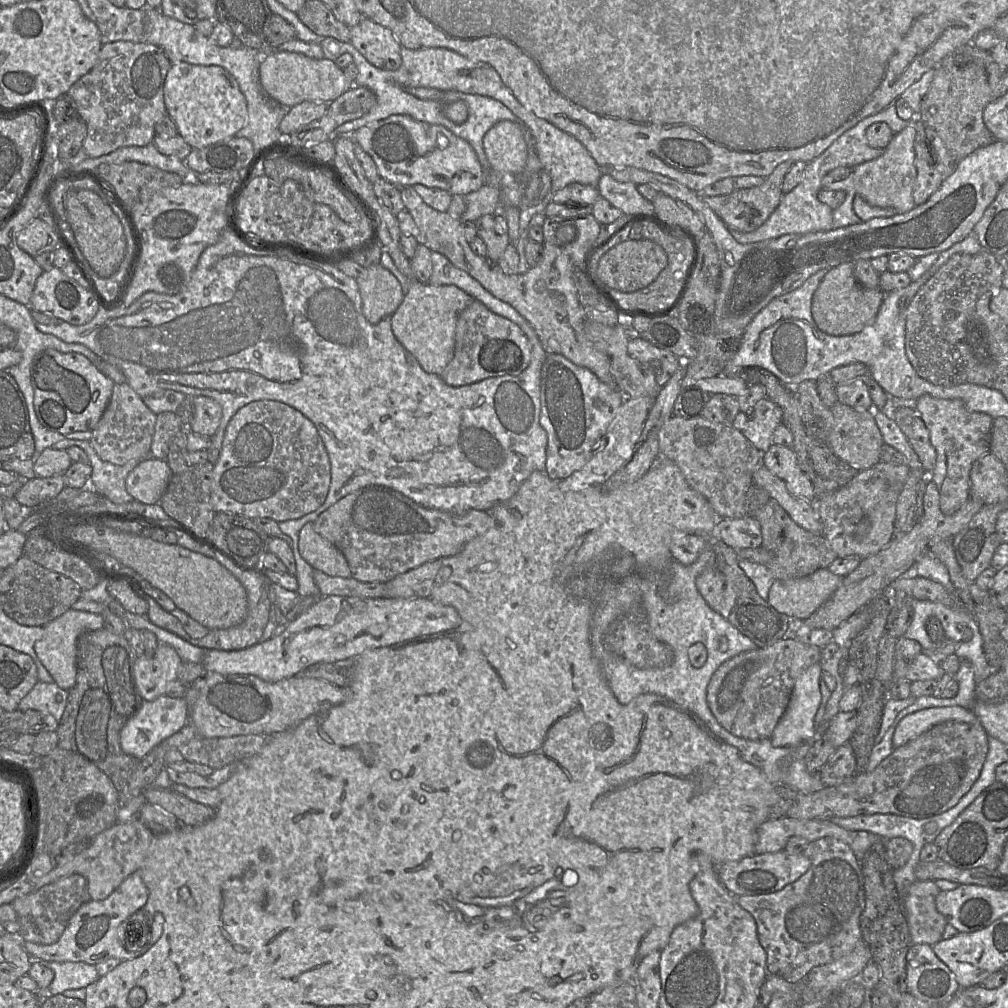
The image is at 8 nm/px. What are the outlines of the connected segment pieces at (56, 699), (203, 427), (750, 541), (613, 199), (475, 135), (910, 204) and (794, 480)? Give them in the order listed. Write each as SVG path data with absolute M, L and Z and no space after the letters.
M38 681L31 691L18 704L21 711L36 710L52 715L59 721L63 715L68 691L60 688L55 682Z
M194 396L192 400L194 417L188 427L188 431L200 436L212 437L221 421L222 409L220 404L207 396Z
M753 516L736 519L720 518L710 539L720 540L736 551L758 548L762 544L761 527Z
M606 172L600 176L597 189L601 197L623 214L630 216L653 210L652 203L639 194L636 184L619 182Z
M448 90L442 91L441 97L436 100L444 104L456 101L464 101L467 104L468 118L464 123L466 123L466 127L469 127L471 137L470 140L463 135L458 137L466 140L475 151L485 174L485 184L500 187L503 177L512 177L497 173L491 168L484 152L483 137L494 124L502 120L509 120L520 126L525 126L521 119L515 116L501 102L479 94Z
M909 121L905 128L893 135L882 155L850 167L838 167L829 171L821 180L823 189L853 192L869 205L894 209L896 214L909 212L916 205L912 197L916 178L913 143L915 128Z
M773 444L762 456L763 465L782 479L787 488L797 497L816 505L813 484L798 465L797 457L791 448Z

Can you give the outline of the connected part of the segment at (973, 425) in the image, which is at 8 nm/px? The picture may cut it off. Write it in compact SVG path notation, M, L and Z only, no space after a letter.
M929 395L917 398L914 409L927 427L936 450L936 464L929 473L929 480L938 489L940 510L944 515L951 515L970 499L970 470L977 459L990 453L994 418L986 413L969 411L962 400Z

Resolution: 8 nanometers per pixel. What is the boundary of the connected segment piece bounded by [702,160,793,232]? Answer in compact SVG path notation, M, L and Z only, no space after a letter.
M790 160L780 163L759 186L735 189L732 193L726 195L702 196L702 199L729 229L735 229L741 232L754 231L769 218L779 205L783 195L781 186L792 163L793 161Z

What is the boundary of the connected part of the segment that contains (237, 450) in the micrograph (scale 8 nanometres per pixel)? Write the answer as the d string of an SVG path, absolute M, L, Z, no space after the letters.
M258 400L241 407L229 421L222 441L220 454L212 471L211 504L215 512L227 512L249 518L271 518L277 522L298 519L317 510L325 501L331 480L330 461L321 437L314 424L301 412L279 401Z

